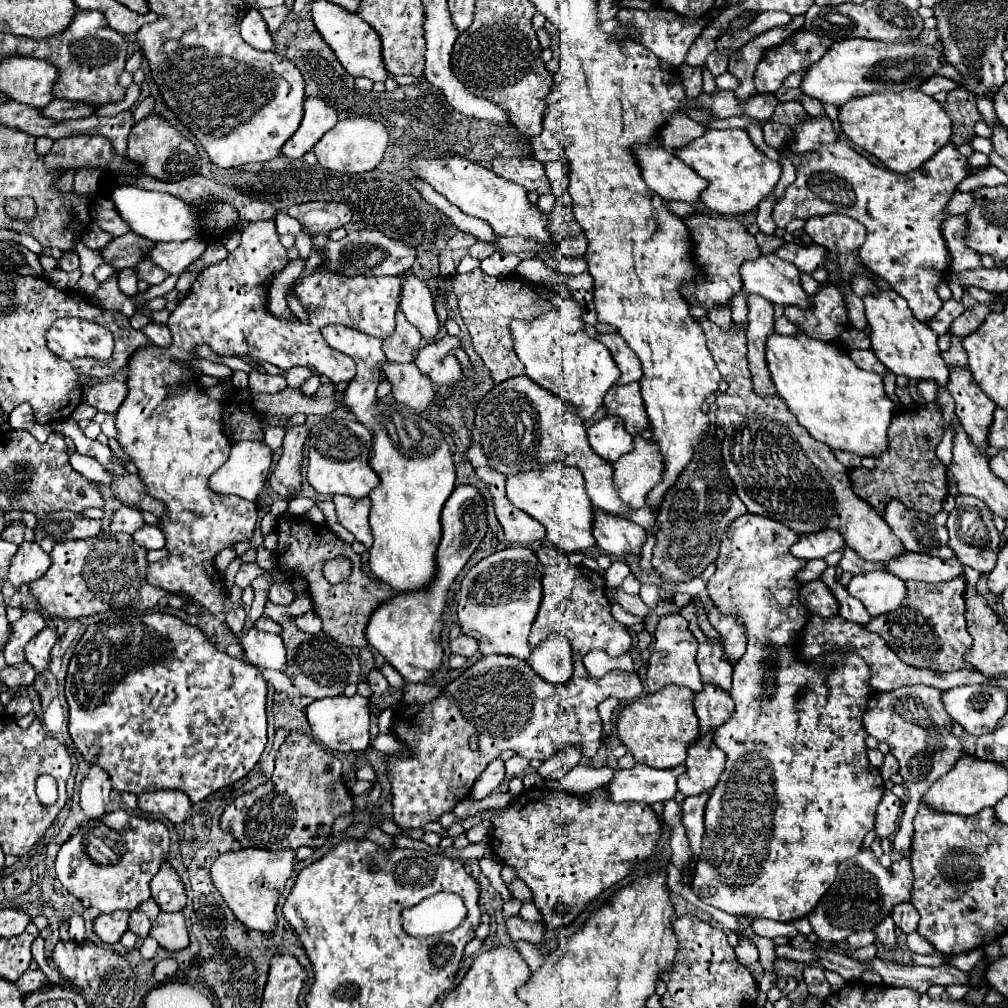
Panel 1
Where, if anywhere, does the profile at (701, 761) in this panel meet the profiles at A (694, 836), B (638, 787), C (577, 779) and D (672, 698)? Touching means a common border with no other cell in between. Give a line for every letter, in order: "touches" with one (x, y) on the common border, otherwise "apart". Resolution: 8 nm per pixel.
A: touches (697, 794)
B: touches (679, 776)
C: apart
D: touches (689, 746)

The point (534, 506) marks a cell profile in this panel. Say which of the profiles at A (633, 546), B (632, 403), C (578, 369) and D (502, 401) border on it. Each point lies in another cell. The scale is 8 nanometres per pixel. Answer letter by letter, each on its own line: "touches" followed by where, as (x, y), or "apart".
A: touches (592, 527)
B: apart
C: apart
D: touches (560, 464)

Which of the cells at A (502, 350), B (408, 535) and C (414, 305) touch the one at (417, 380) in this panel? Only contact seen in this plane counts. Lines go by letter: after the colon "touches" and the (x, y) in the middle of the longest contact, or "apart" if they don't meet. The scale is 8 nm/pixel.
A: apart
B: touches (407, 406)
C: apart

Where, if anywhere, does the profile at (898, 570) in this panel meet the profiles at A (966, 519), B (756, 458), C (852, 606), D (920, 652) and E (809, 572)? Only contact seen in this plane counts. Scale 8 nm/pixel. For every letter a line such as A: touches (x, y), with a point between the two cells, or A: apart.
A: touches (959, 560)
B: touches (893, 558)
C: apart
D: touches (934, 582)
E: apart

